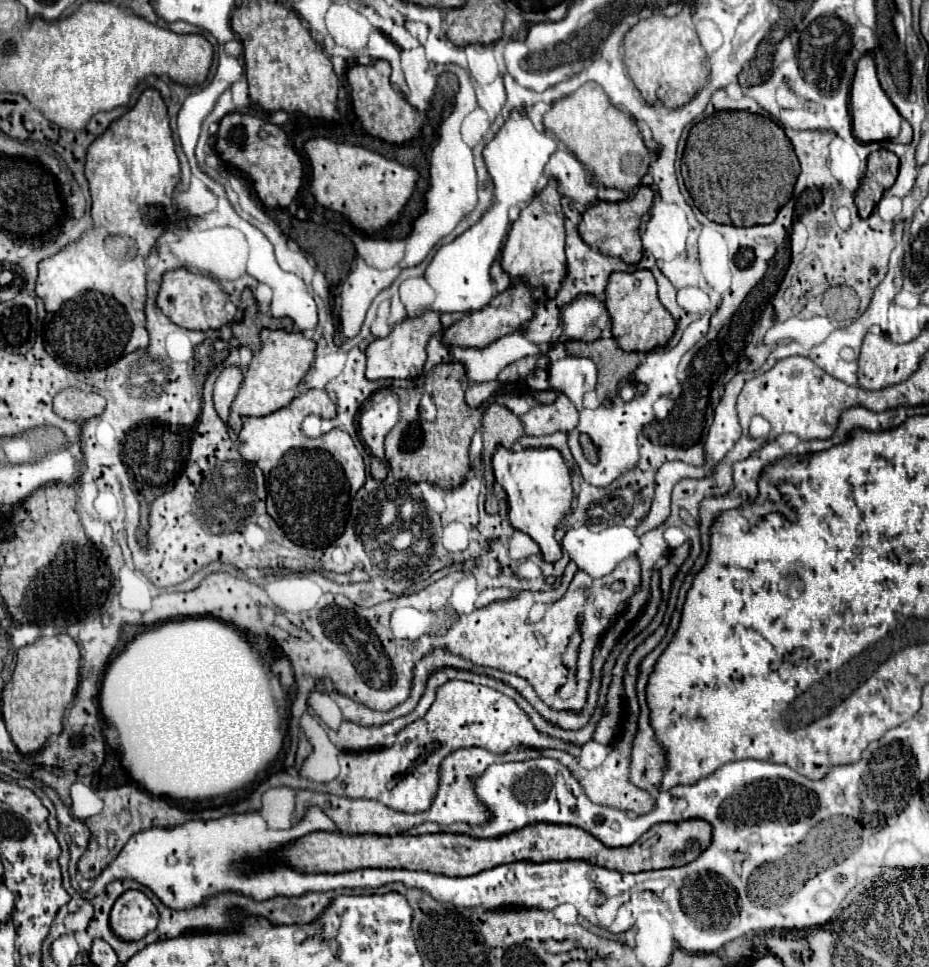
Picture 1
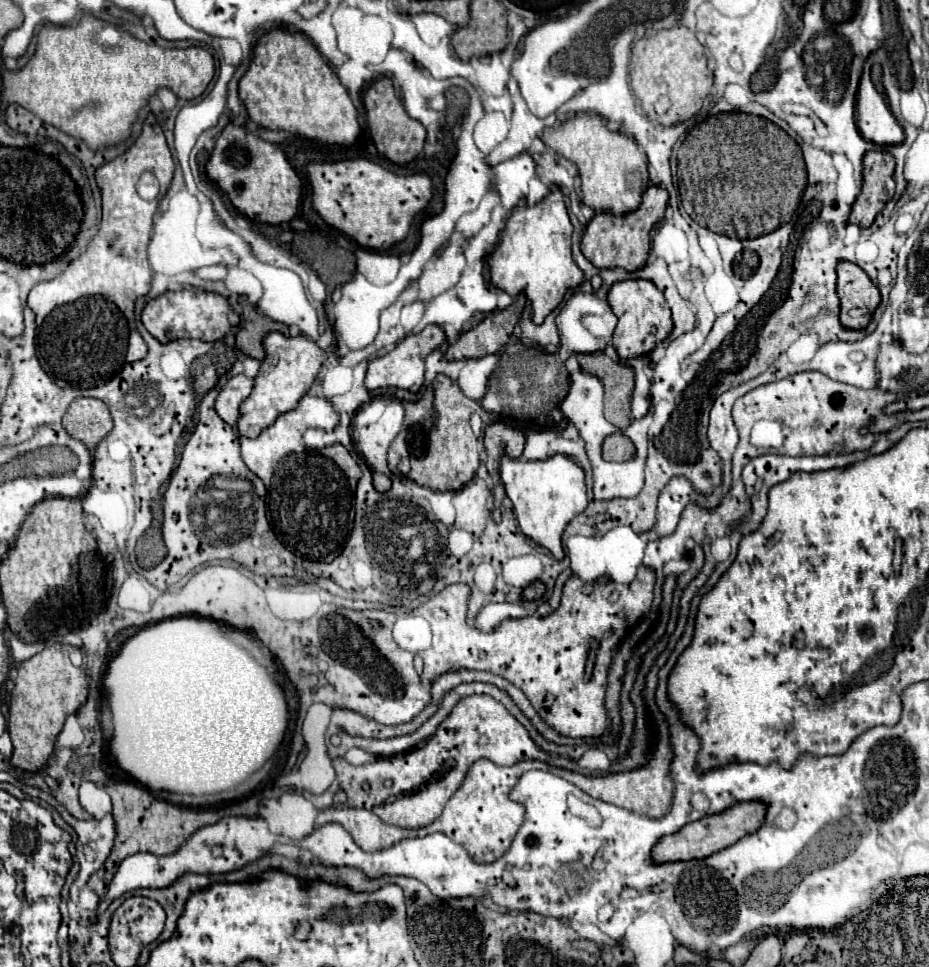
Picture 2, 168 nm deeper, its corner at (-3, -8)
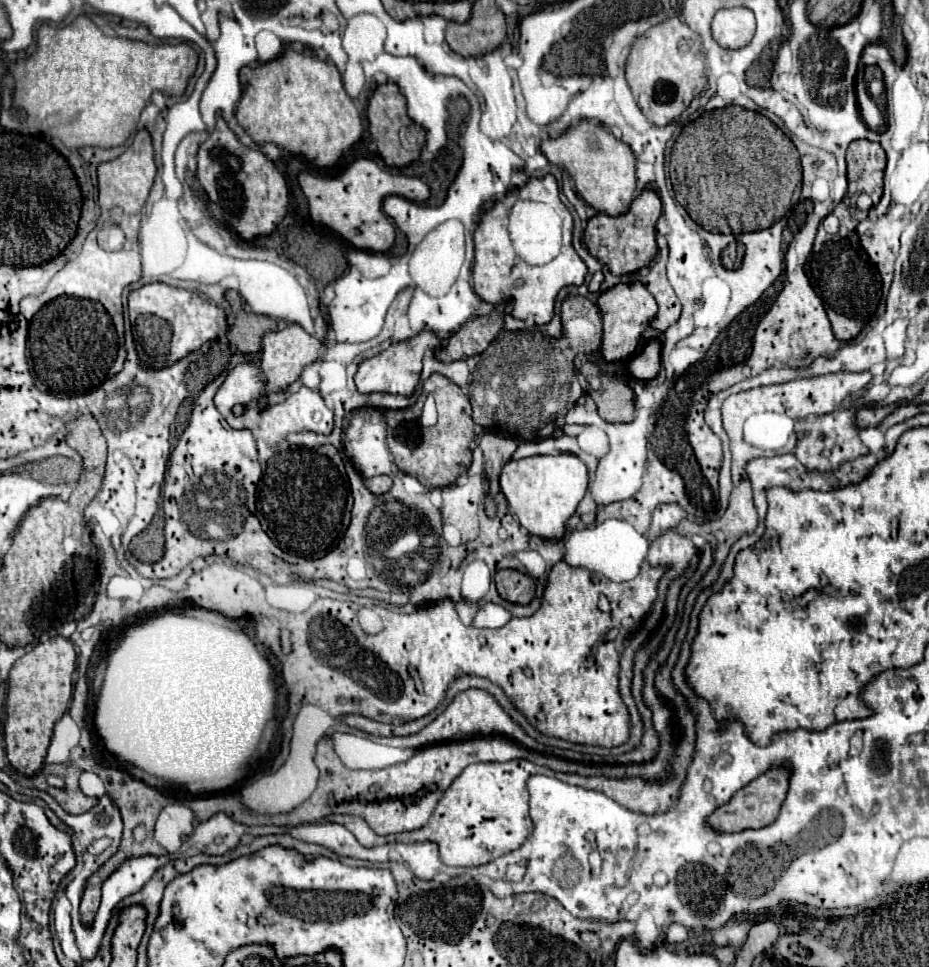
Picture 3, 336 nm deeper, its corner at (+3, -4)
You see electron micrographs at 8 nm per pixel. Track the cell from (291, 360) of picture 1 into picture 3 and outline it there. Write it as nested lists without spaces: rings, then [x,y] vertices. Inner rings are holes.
[[[290,324],[284,330],[268,332],[262,338],[262,360],[260,360],[260,372],[264,378],[264,392],[266,394],[278,394],[284,392],[292,382],[296,382],[302,374],[302,370],[316,362],[322,352],[322,342],[316,340],[312,334],[308,334],[302,326]]]

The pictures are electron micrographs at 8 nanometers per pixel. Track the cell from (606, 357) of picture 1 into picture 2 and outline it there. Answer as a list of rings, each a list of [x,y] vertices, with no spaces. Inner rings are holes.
[[[578,354],[582,370],[598,376],[604,386],[604,416],[618,428],[630,424],[630,398],[634,390],[634,370],[622,366],[606,354]]]

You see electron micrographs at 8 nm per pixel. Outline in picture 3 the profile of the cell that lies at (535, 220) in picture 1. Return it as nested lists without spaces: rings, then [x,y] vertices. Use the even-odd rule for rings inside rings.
[[[544,176],[542,180],[530,180],[524,188],[512,192],[506,200],[500,200],[494,204],[492,210],[484,212],[480,218],[480,224],[474,232],[474,250],[476,250],[476,260],[474,260],[474,290],[476,294],[486,300],[486,302],[500,302],[504,300],[504,296],[508,300],[512,300],[512,316],[518,320],[528,320],[534,318],[534,322],[540,324],[548,324],[552,320],[554,314],[554,300],[556,294],[564,288],[564,286],[580,286],[584,282],[586,276],[586,264],[580,260],[580,256],[574,252],[572,244],[572,216],[566,210],[566,206],[560,202],[558,198],[558,184],[554,176]],[[518,200],[538,200],[544,204],[550,204],[560,216],[562,216],[562,224],[564,224],[564,232],[562,232],[562,248],[560,254],[544,266],[532,266],[526,264],[512,246],[510,234],[508,234],[508,218],[510,218],[510,208],[514,202]]]

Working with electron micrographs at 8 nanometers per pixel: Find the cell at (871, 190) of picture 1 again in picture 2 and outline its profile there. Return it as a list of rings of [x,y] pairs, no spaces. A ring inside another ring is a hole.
[[[886,150],[868,152],[864,156],[862,176],[862,192],[852,204],[850,222],[868,228],[884,204],[894,196],[894,156]]]

